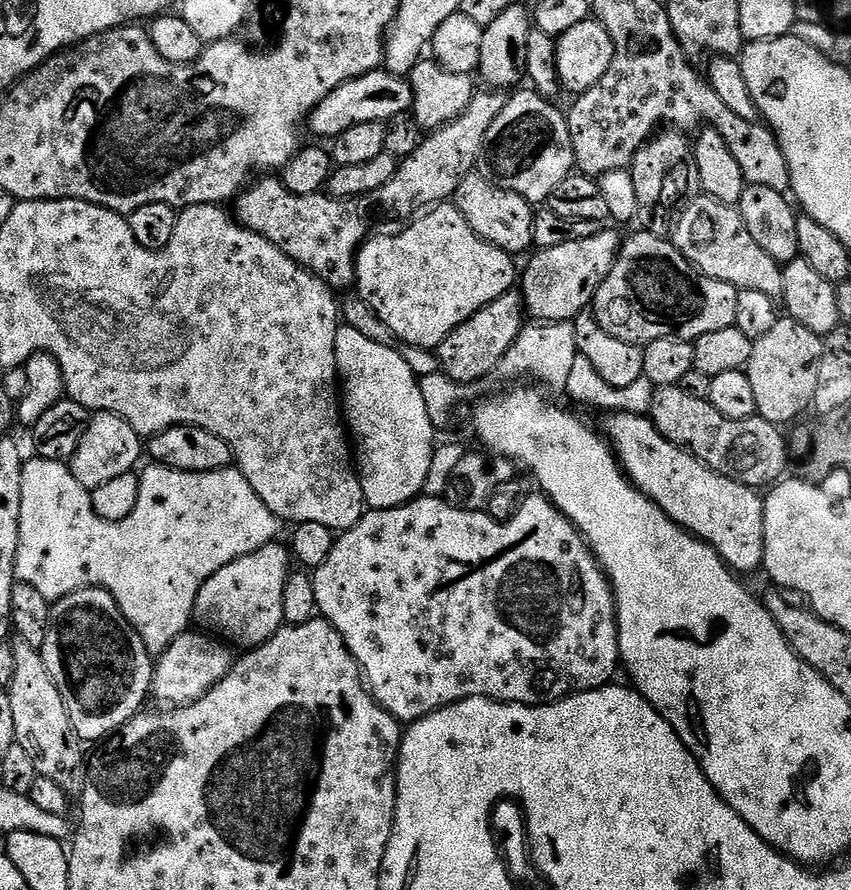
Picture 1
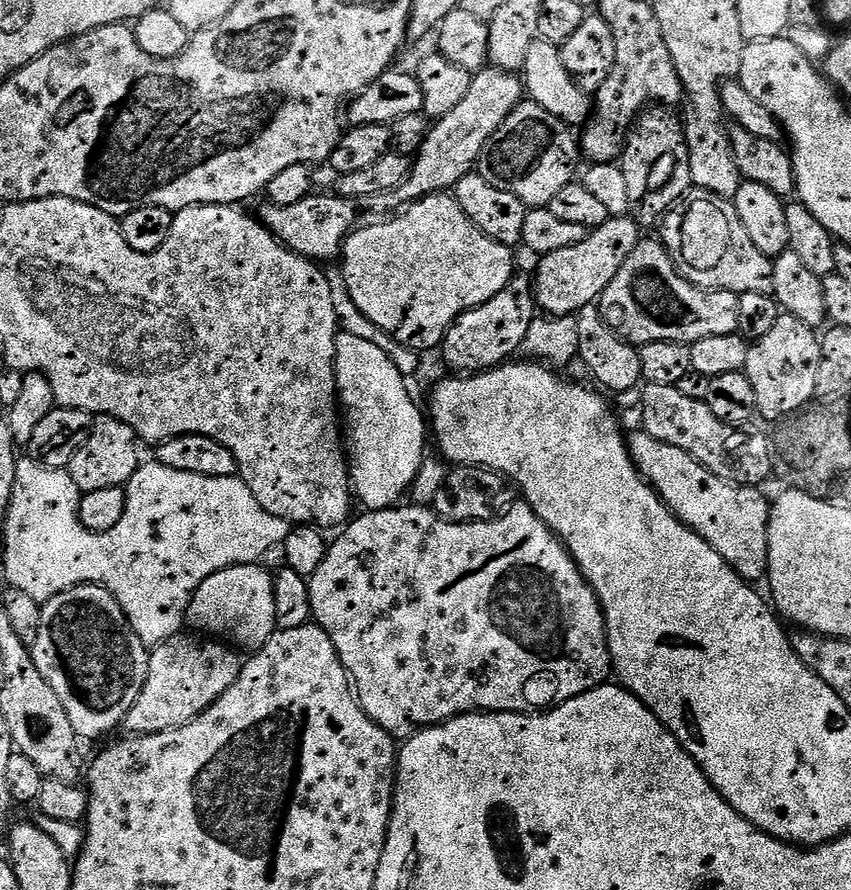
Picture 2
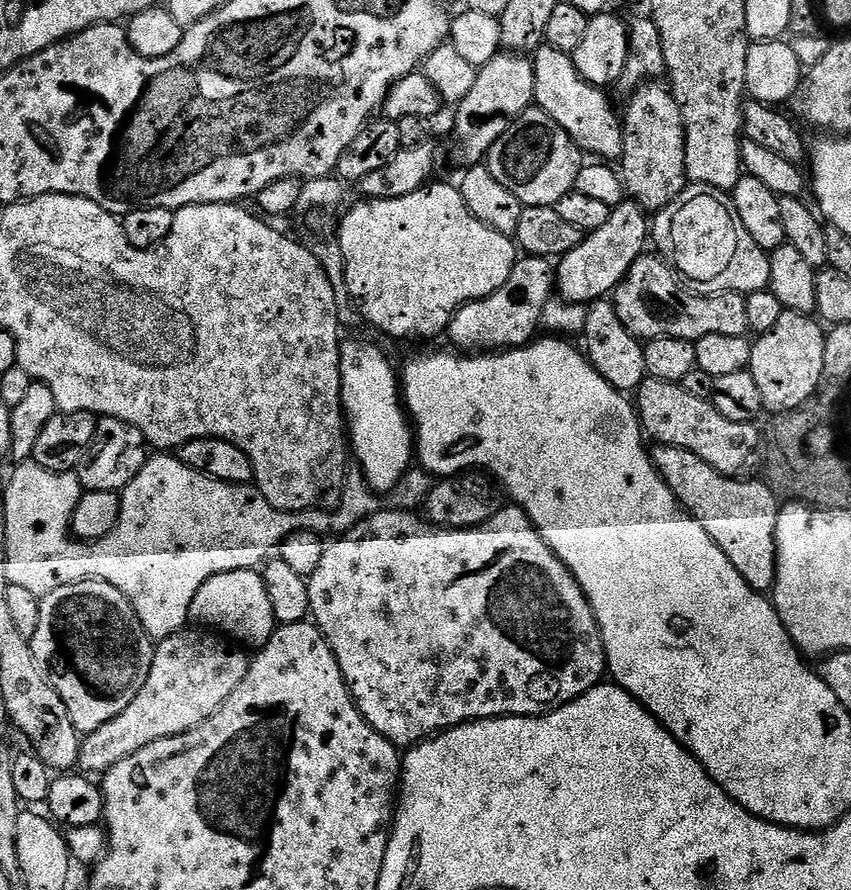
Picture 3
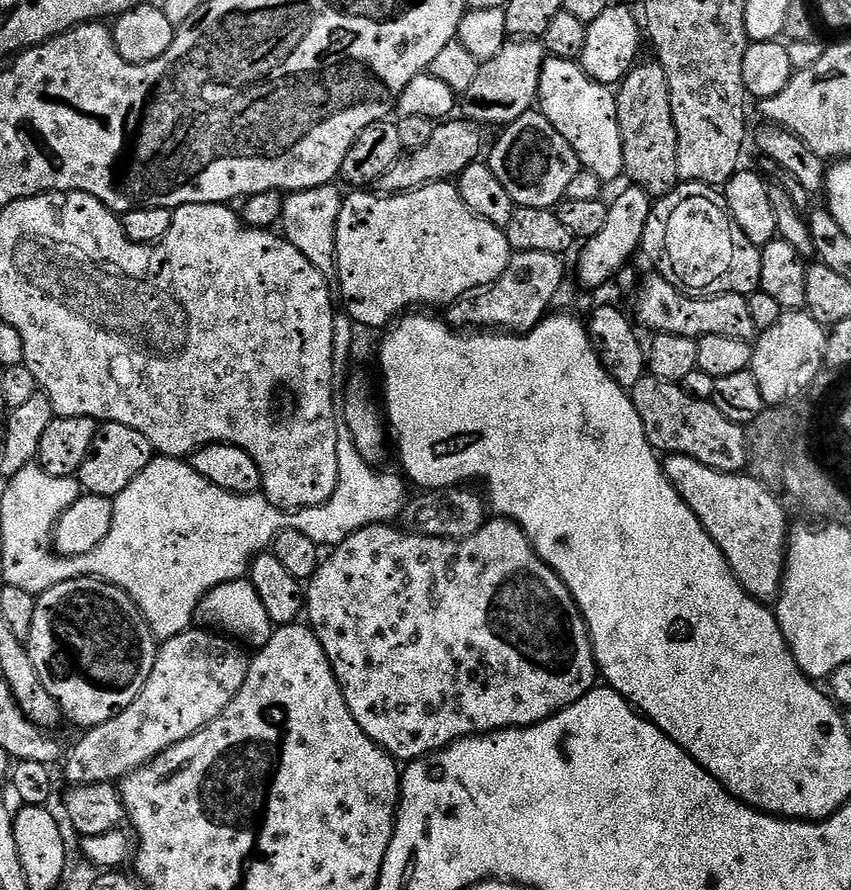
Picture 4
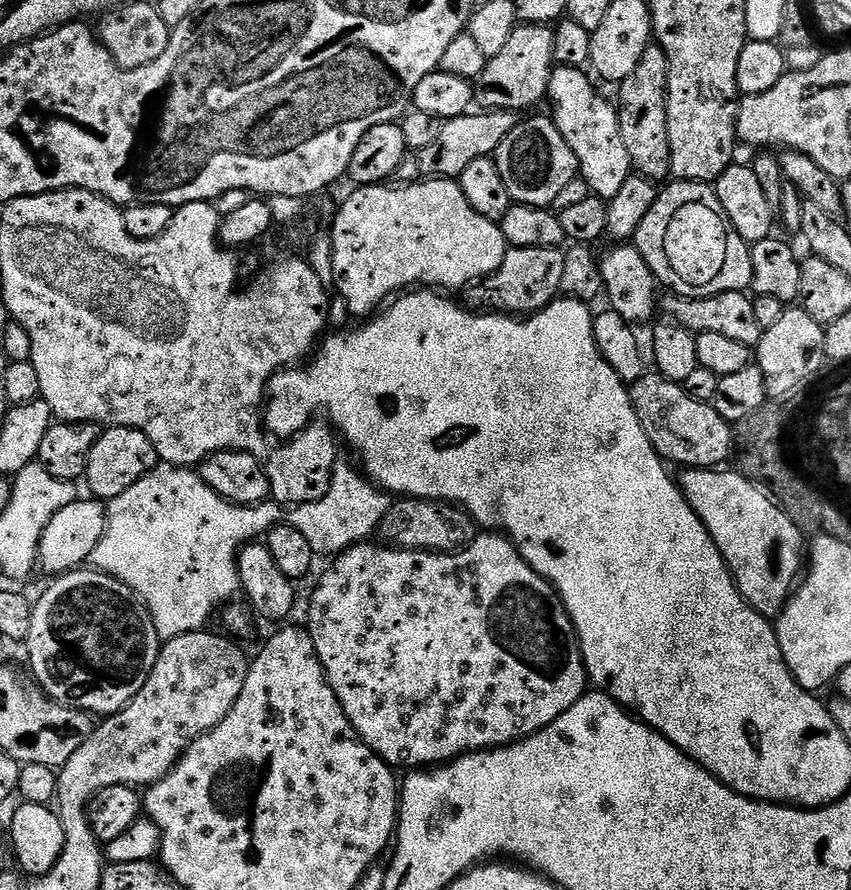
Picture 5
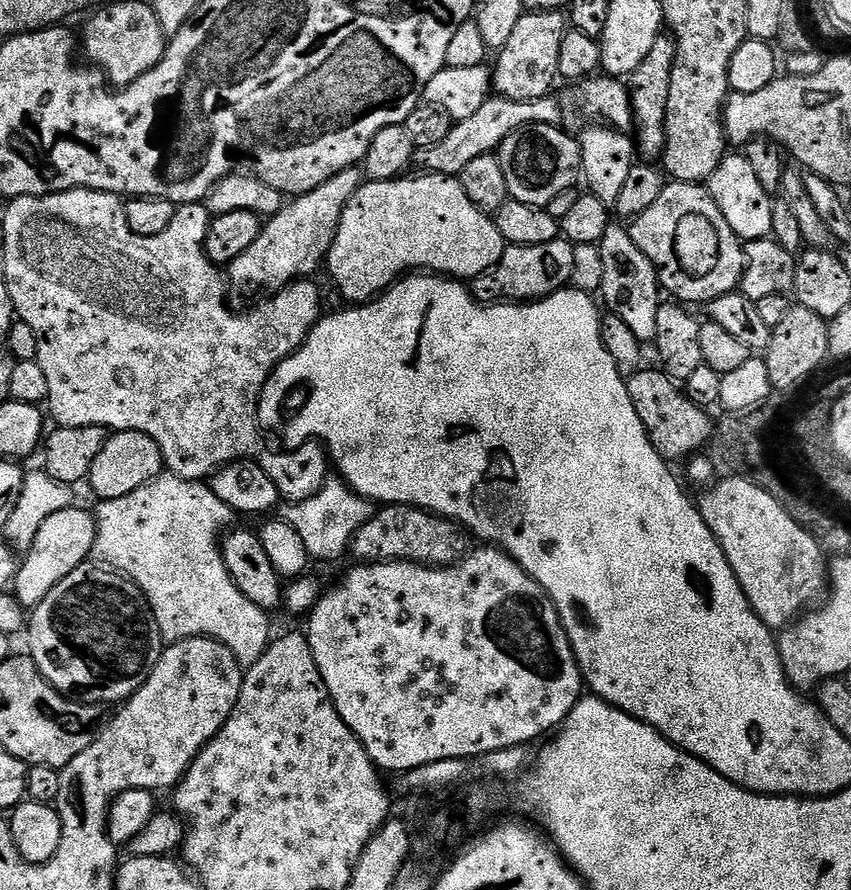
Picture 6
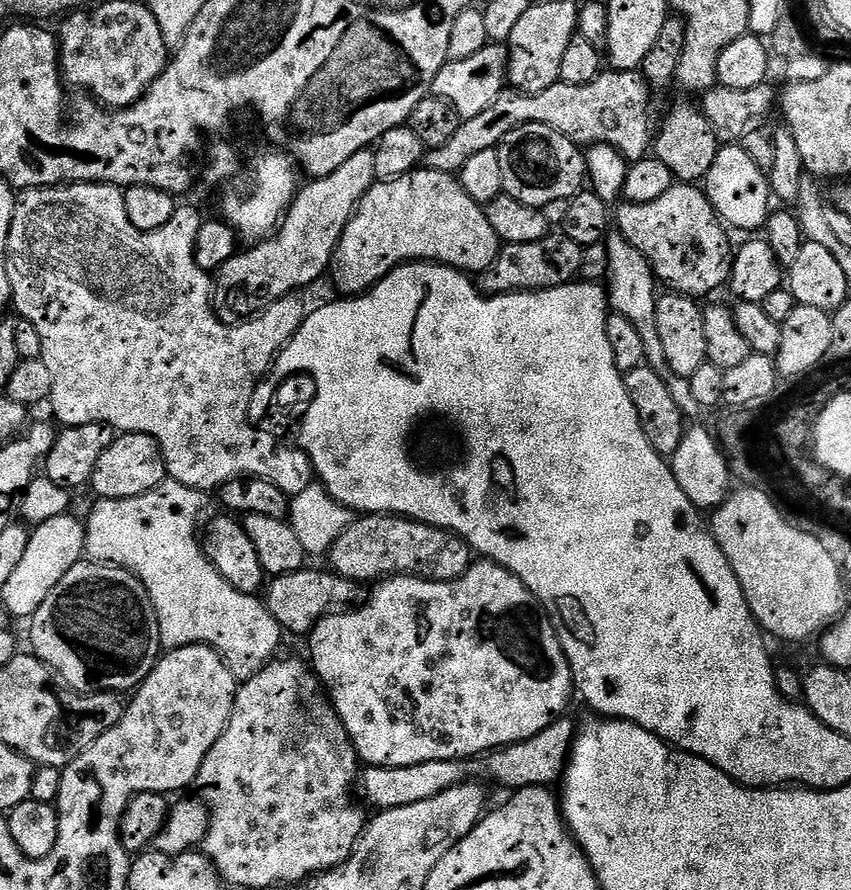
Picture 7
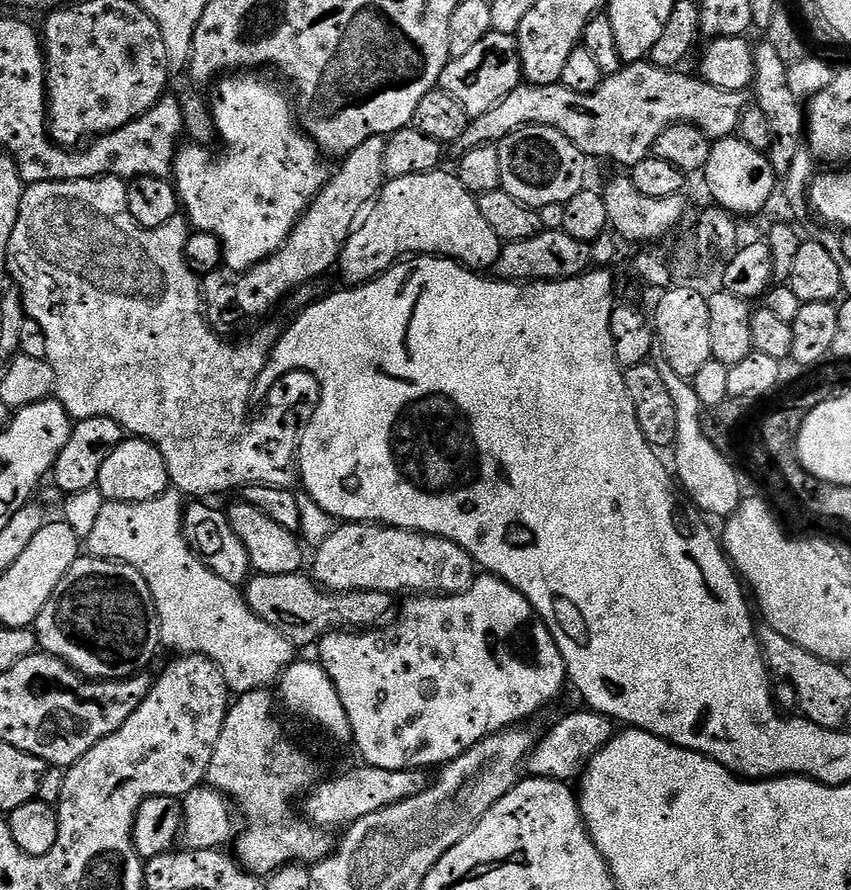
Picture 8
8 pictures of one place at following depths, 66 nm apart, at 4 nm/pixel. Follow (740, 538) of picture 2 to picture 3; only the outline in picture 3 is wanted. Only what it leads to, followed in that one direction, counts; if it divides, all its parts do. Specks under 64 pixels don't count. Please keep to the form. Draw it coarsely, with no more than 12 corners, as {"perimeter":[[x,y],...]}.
{"perimeter":[[690,450],[650,455],[751,588],[776,583],[777,493]]}

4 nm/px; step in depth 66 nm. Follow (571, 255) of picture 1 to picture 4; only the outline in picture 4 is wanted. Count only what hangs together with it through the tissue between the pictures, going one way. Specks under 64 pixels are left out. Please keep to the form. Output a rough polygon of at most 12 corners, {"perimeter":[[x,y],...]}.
{"perimeter":[[628,186],[586,241],[578,280],[615,281],[641,251],[653,197]]}

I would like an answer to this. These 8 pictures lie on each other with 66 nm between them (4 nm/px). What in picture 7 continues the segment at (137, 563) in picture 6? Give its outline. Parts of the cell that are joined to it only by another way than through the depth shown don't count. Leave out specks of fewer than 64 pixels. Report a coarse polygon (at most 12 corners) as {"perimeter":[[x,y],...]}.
{"perimeter":[[205,493],[97,499],[86,556],[140,579],[161,649],[237,682],[279,653],[267,603],[204,555]]}

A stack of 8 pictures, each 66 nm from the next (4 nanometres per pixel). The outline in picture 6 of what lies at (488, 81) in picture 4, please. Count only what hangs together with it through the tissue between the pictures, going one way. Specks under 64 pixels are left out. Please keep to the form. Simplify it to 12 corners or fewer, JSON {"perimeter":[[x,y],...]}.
{"perimeter":[[563,11],[528,12],[492,68],[495,95],[558,84]]}

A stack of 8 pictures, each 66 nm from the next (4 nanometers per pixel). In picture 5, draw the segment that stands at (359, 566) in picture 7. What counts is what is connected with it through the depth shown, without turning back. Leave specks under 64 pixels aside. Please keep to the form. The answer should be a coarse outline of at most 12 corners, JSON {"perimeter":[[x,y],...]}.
{"perimeter":[[400,498],[381,522],[385,545],[453,554],[478,525],[443,500]]}

